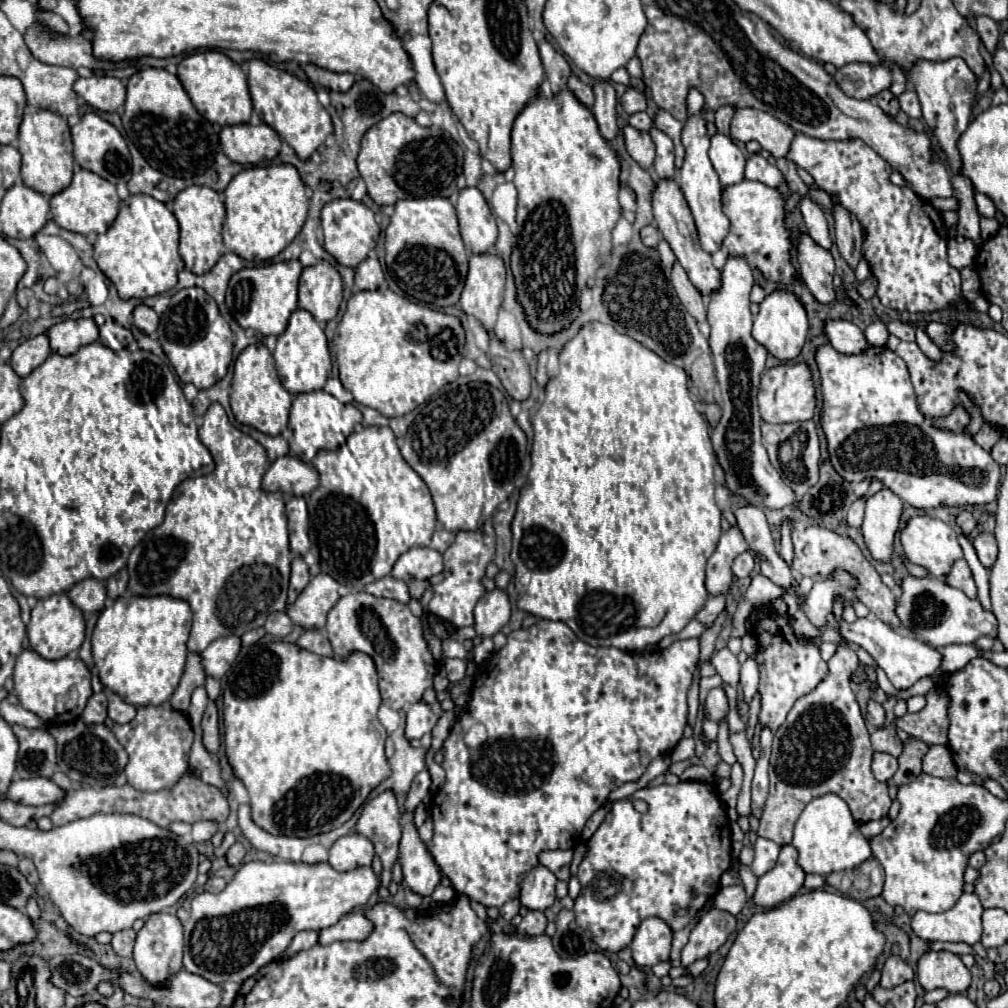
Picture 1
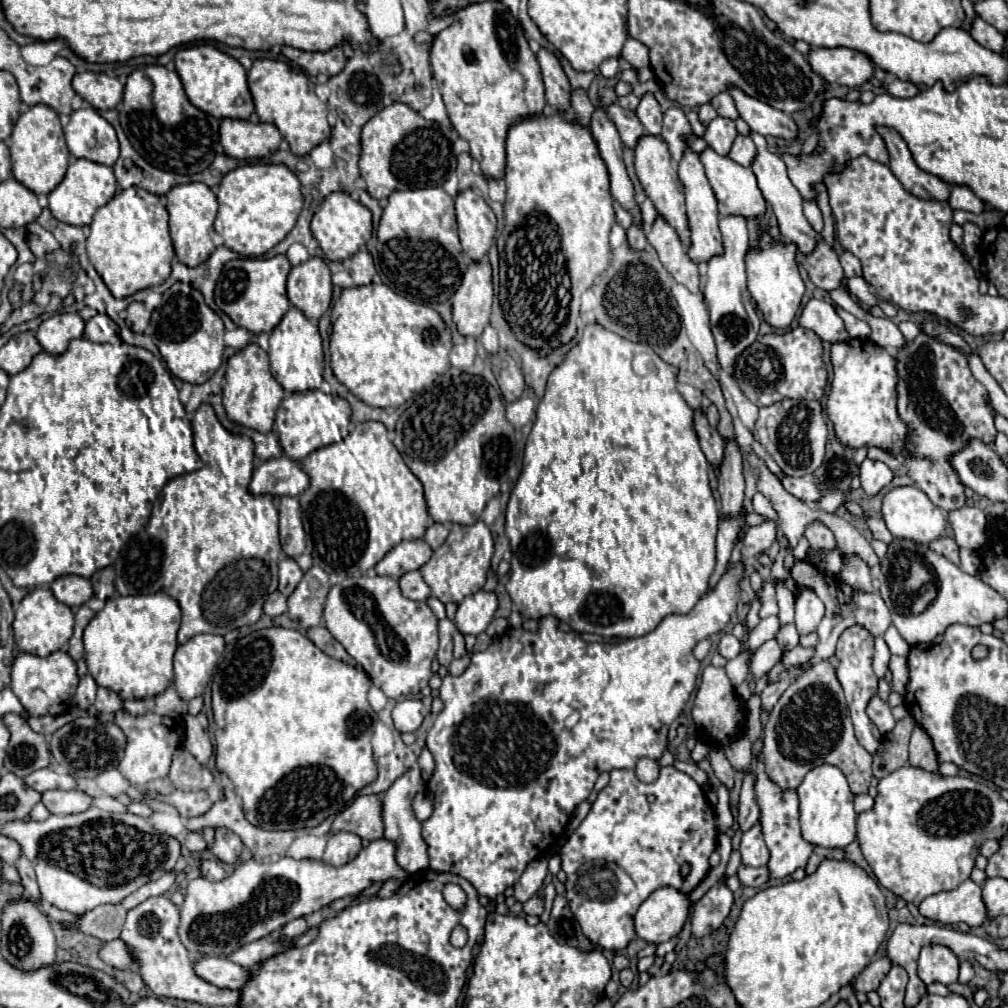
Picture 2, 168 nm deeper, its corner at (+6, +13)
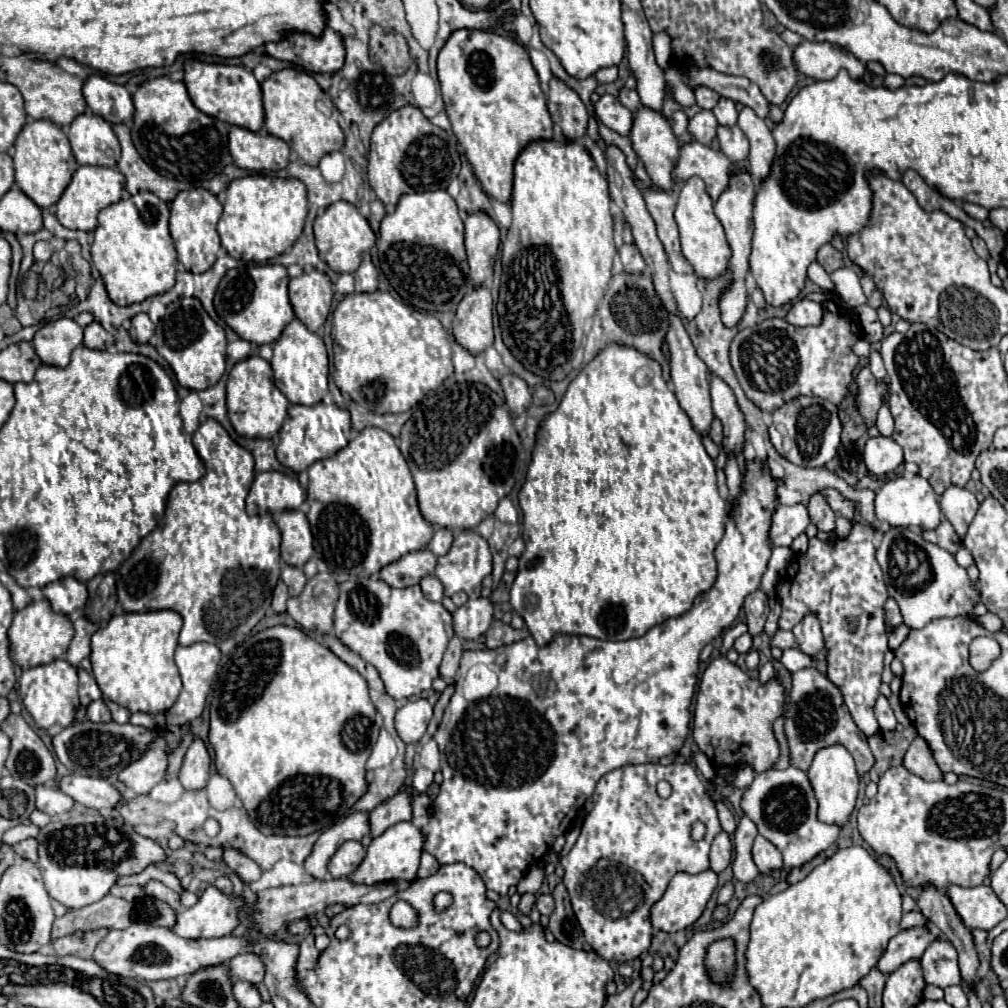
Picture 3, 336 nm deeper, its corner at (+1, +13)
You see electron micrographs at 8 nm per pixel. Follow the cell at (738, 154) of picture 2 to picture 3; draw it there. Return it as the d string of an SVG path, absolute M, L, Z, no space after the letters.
M738 125L734 127L718 127L718 141L720 141L720 151L732 159L732 161L746 161L748 151L750 151L750 141L746 141L746 135Z

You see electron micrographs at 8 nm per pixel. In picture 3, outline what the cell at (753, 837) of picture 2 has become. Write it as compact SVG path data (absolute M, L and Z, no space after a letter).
M758 835L752 843L752 859L760 873L768 873L772 869L782 869L782 855L780 851L762 835Z

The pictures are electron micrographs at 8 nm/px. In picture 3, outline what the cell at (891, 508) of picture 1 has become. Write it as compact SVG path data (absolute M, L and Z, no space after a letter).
M880 435L876 439L868 439L866 449L864 449L864 463L872 475L884 477L884 475L896 471L896 467L900 467L904 463L902 449L890 437Z

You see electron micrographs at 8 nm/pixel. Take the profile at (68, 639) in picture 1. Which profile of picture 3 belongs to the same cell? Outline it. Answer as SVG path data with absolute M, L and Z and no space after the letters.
M40 599L40 601L32 601L26 609L16 611L14 621L8 629L8 637L12 643L10 647L12 661L22 669L28 669L34 665L44 665L44 663L52 663L54 659L60 659L74 637L74 627L64 613L54 613L52 605L46 599Z

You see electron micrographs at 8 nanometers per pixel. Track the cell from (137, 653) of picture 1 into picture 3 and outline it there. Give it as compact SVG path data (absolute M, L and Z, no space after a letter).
M172 609L144 611L144 613L120 613L110 617L94 635L92 635L92 671L102 689L104 699L110 699L122 707L128 707L132 713L162 713L168 711L180 689L182 681L178 677L178 667L174 665L174 649L178 645L178 635L182 629L182 615Z

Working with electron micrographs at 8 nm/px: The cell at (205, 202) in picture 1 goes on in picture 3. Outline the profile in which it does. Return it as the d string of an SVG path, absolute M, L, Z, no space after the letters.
M194 187L188 191L180 191L170 208L170 235L174 239L178 261L192 273L204 273L208 271L216 255L220 251L220 237L216 233L216 223L222 215L222 205L216 195L206 191L204 187Z

